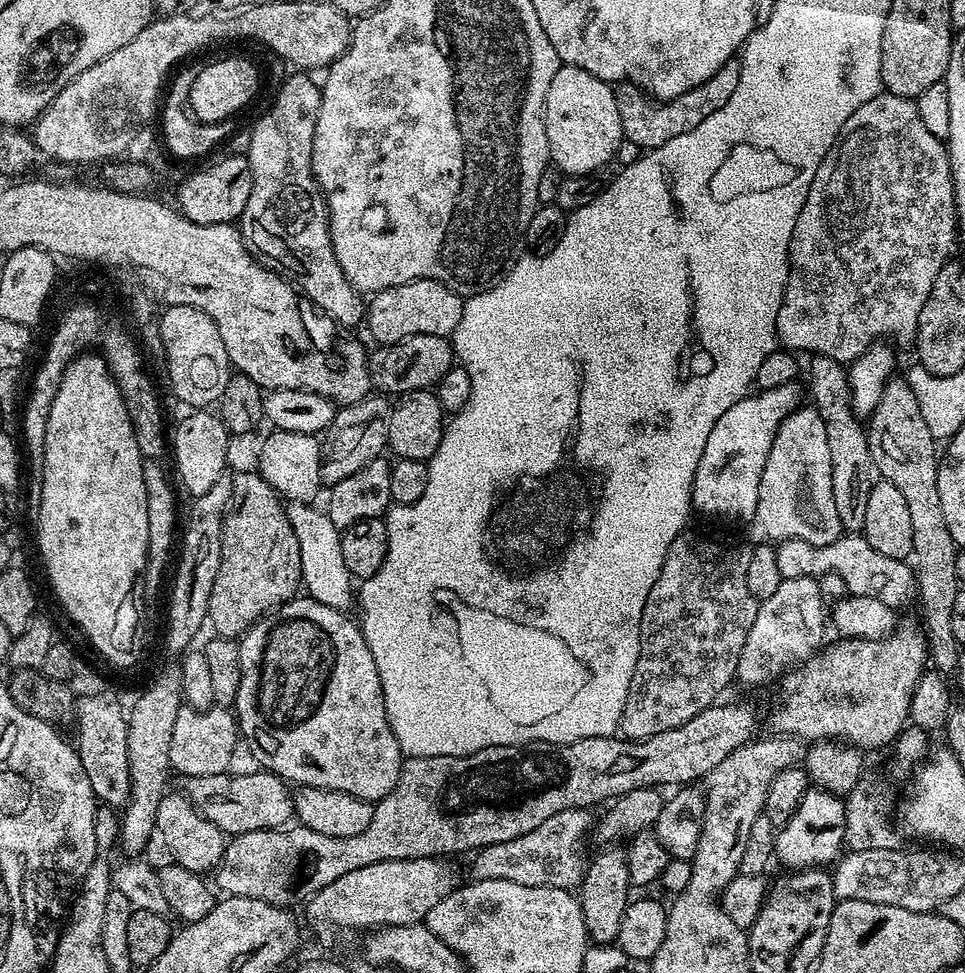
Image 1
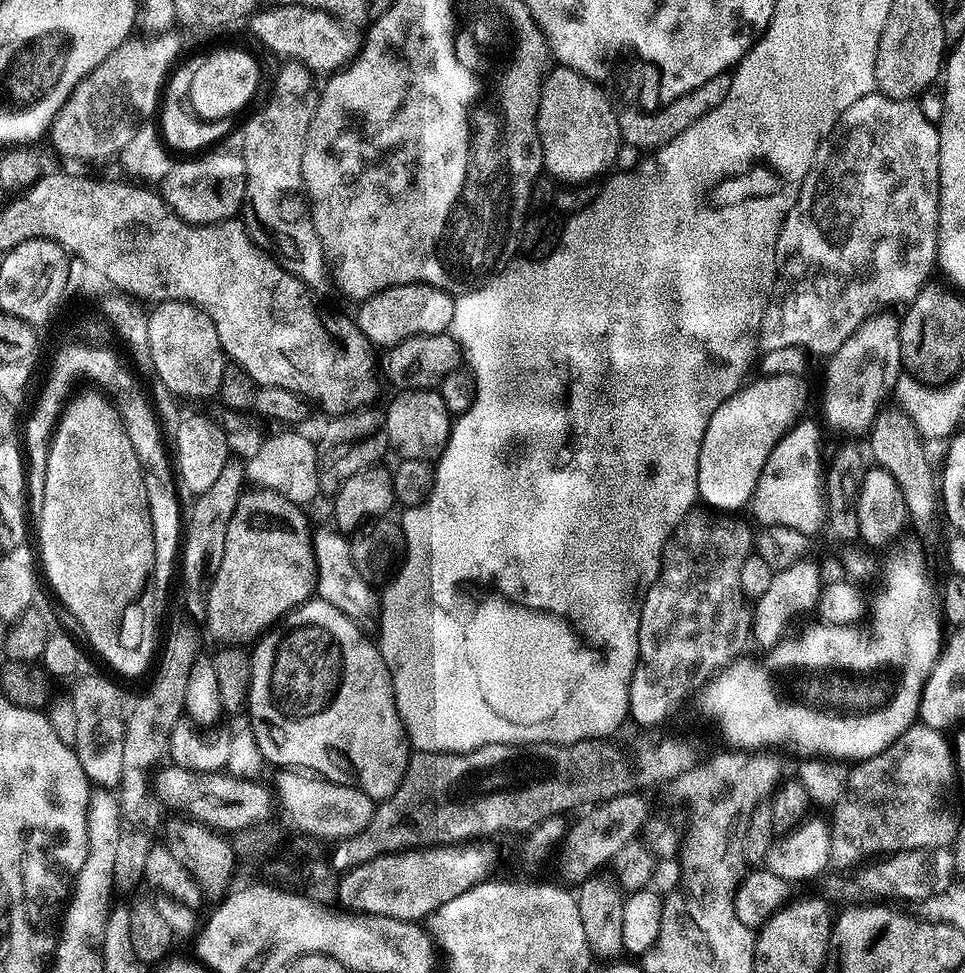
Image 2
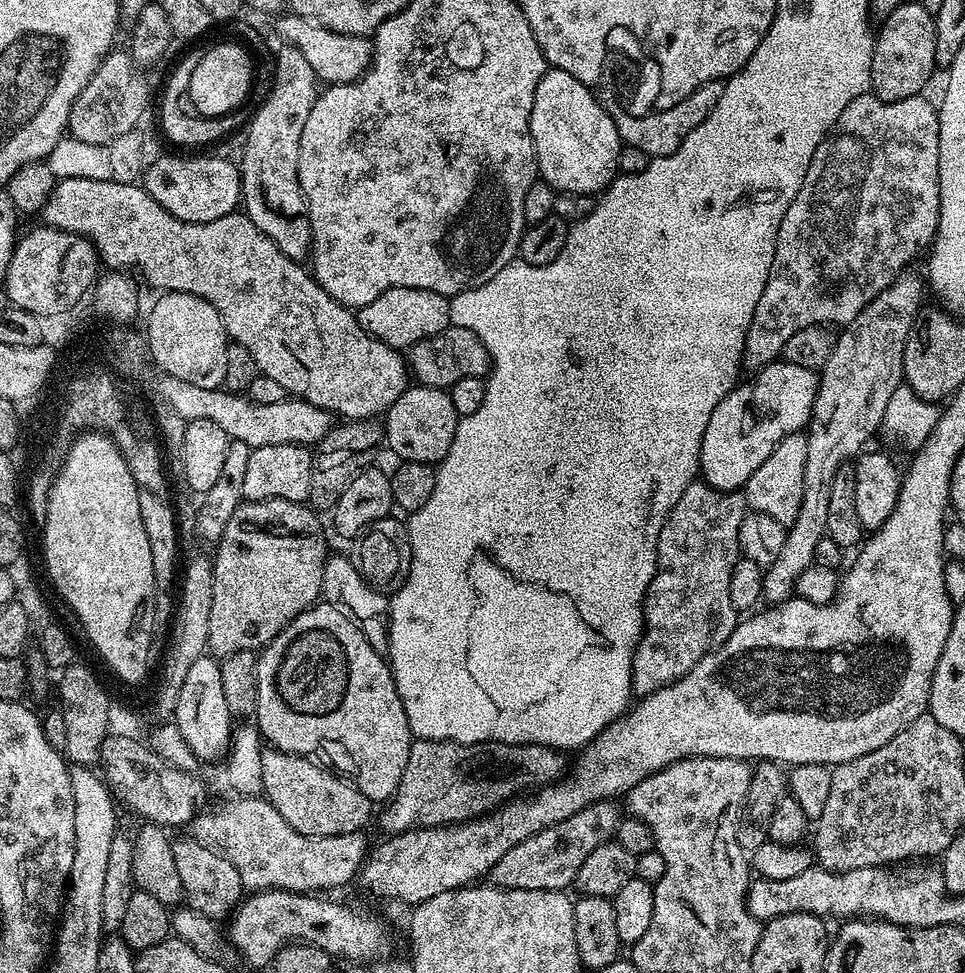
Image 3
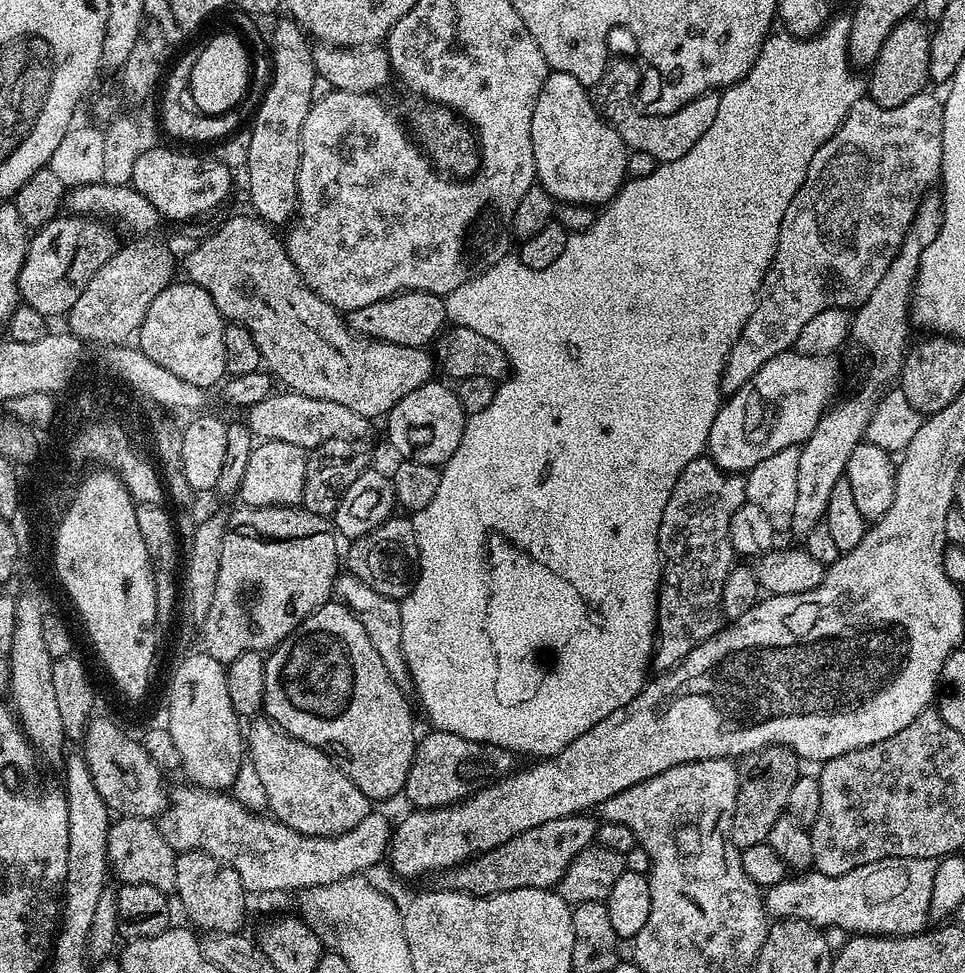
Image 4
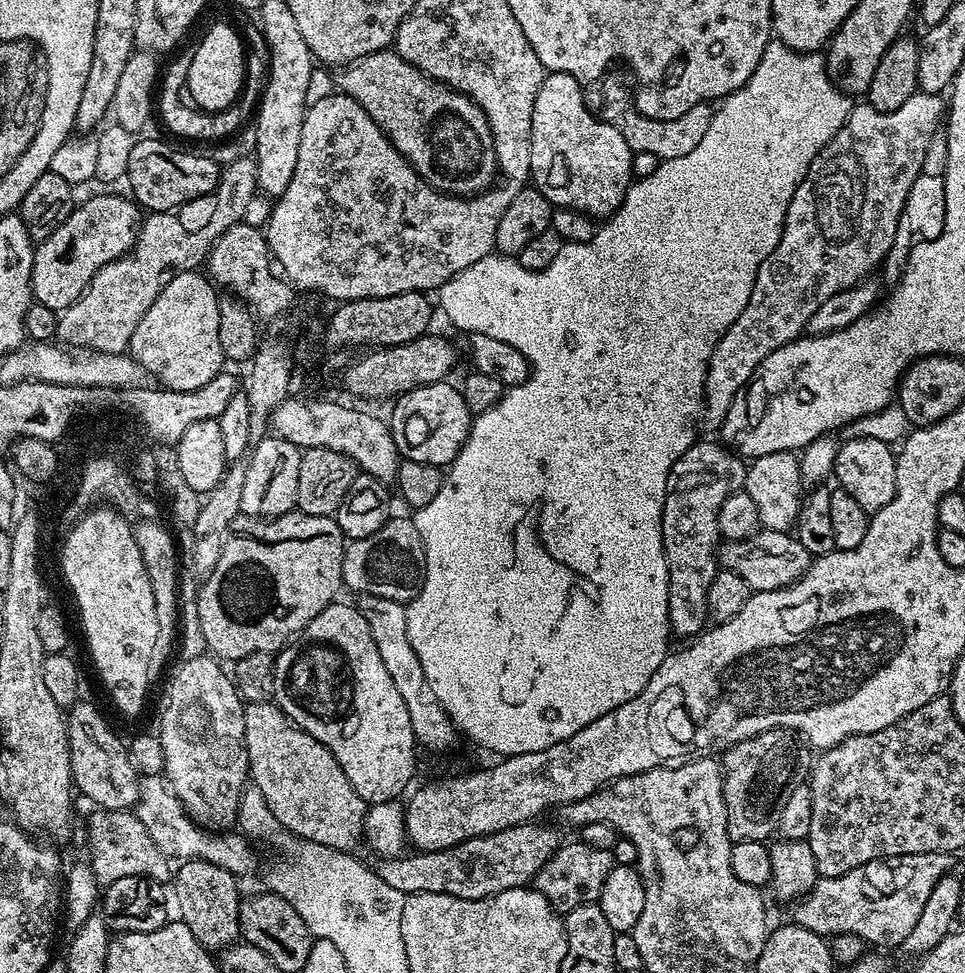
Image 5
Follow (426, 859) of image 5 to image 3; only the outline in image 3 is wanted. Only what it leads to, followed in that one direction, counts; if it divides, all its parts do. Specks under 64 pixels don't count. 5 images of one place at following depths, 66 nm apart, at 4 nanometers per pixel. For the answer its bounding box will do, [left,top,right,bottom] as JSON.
[490,800,622,892]

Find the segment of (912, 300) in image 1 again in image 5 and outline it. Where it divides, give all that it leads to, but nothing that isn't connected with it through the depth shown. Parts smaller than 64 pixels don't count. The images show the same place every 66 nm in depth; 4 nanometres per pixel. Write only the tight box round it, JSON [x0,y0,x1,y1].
[702,90,945,430]

